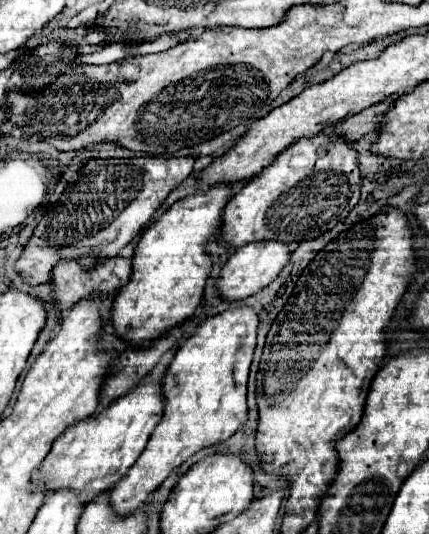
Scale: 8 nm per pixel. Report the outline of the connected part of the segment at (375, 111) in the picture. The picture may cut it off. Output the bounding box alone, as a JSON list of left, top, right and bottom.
[336,96,398,142]

